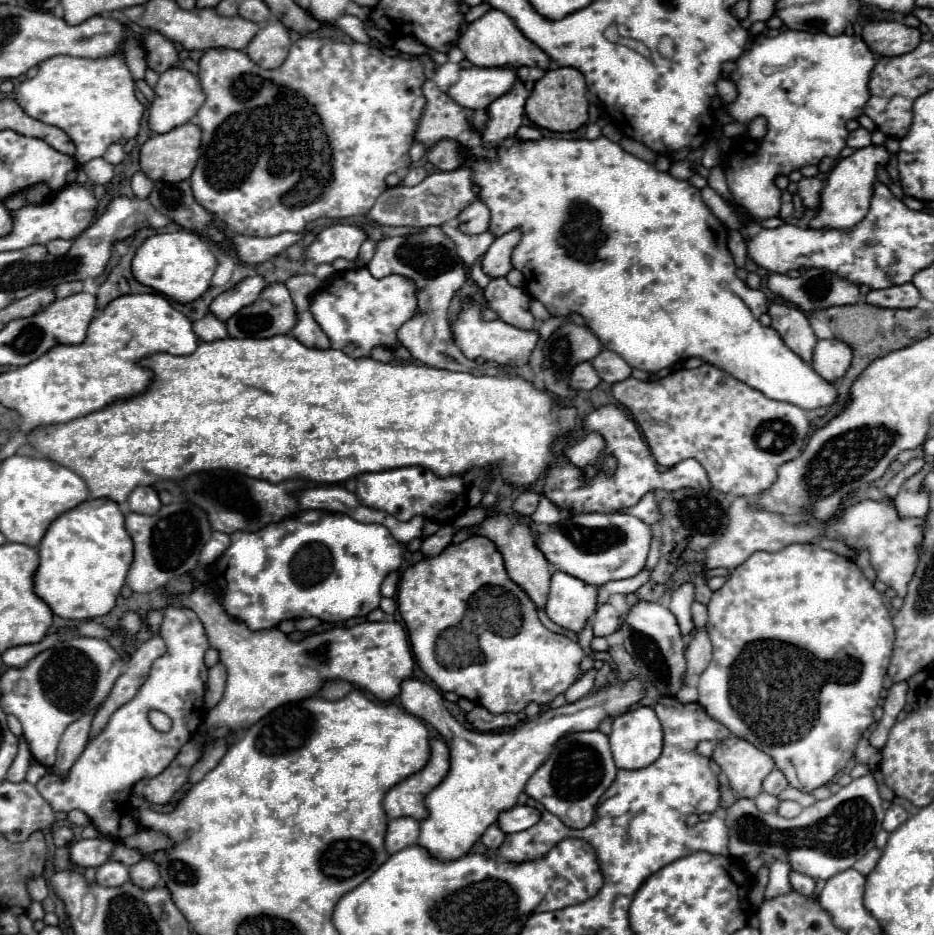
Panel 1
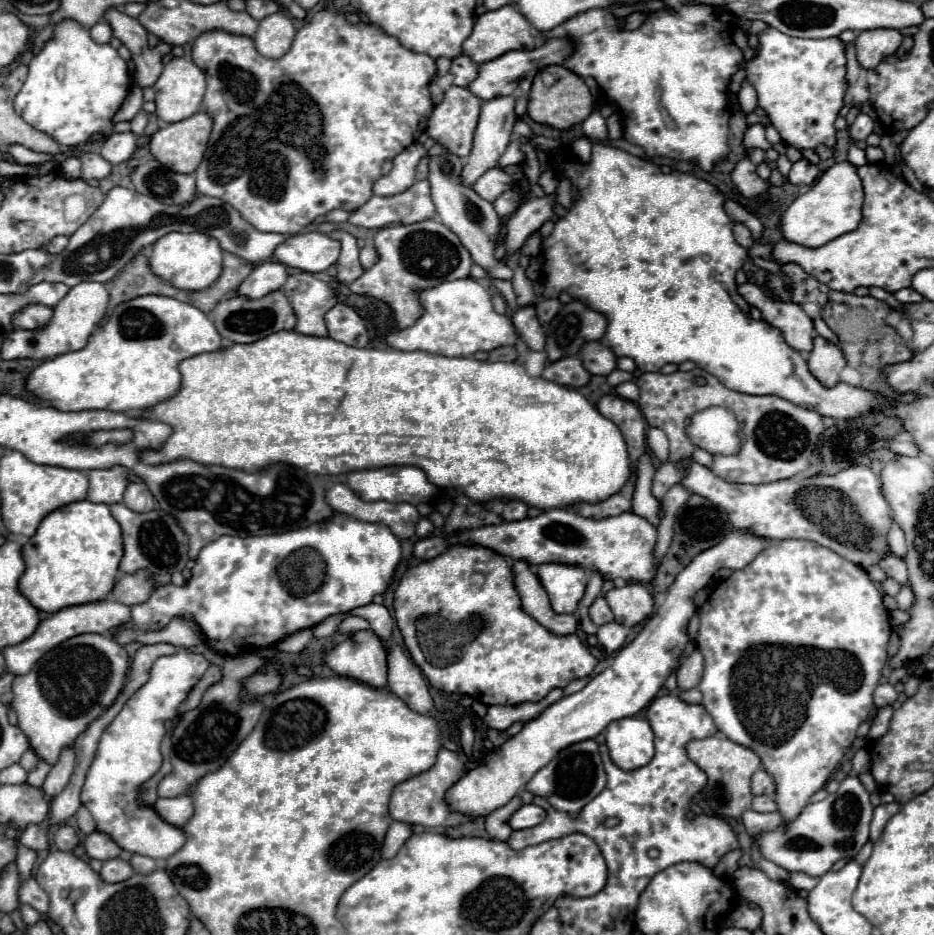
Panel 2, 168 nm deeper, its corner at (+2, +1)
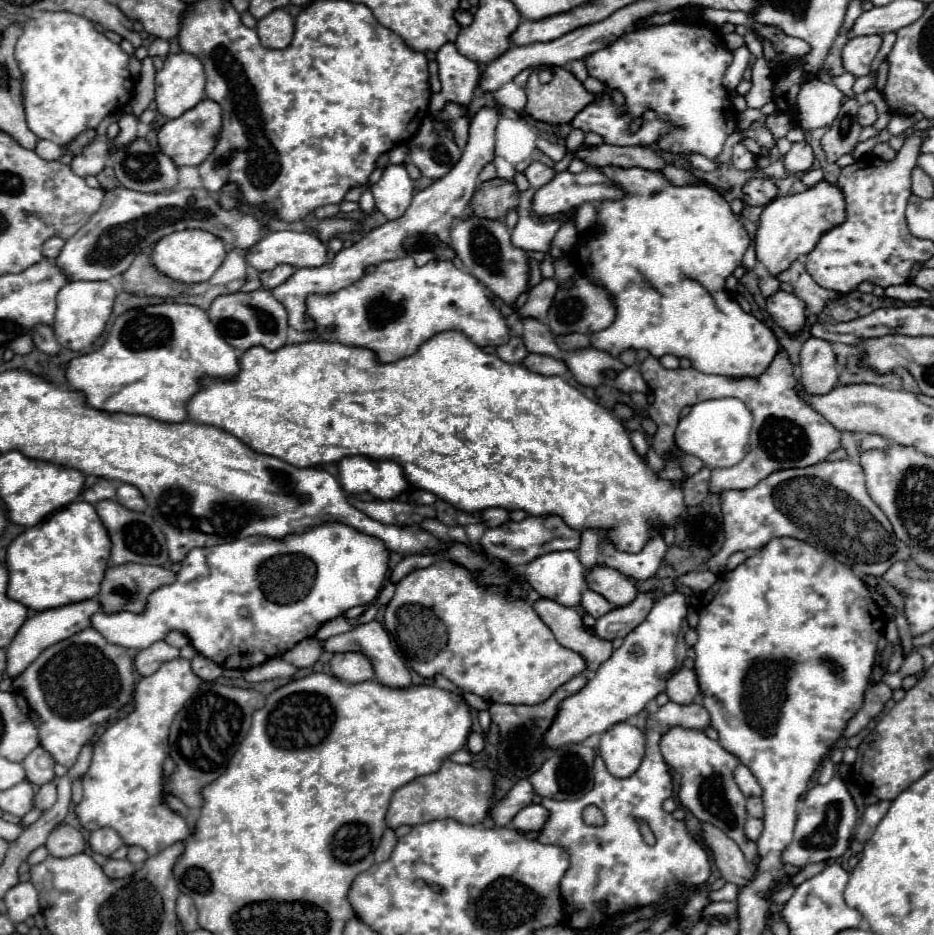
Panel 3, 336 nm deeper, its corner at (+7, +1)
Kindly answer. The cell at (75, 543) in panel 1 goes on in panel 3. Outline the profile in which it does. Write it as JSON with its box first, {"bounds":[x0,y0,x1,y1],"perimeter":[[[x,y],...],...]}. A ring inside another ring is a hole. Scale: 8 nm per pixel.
{"bounds":[6,499,110,611],"perimeter":[[[80,499],[70,503],[68,507],[58,509],[42,523],[26,529],[10,543],[6,557],[6,567],[10,571],[8,597],[18,603],[24,603],[28,609],[34,611],[44,611],[84,599],[94,599],[98,597],[100,583],[104,579],[104,571],[108,565],[110,565],[110,537],[106,535],[106,529],[102,527],[98,513],[94,511],[94,505]]]}

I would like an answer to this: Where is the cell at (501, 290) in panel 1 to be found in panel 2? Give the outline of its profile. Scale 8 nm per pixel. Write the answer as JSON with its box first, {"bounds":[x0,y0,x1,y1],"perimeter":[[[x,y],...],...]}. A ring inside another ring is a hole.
{"bounds":[513,307,545,351],"perimeter":[[[523,307],[515,311],[513,325],[531,351],[545,351],[545,331],[537,319],[535,307]]]}

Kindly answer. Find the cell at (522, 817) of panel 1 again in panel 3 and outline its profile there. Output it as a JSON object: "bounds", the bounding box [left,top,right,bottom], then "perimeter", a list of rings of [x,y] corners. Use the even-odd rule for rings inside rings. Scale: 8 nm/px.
{"bounds":[512,805,548,833],"perimeter":[[[528,805],[512,819],[512,827],[522,833],[538,833],[548,819],[548,811],[542,805]]]}

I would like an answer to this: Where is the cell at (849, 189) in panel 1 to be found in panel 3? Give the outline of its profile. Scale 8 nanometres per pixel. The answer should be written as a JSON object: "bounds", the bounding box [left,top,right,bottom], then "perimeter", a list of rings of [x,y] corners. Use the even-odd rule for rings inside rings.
{"bounds":[756,179,846,275],"perimeter":[[[826,179],[818,181],[814,187],[786,197],[776,197],[770,201],[760,217],[760,227],[756,231],[756,257],[764,263],[770,275],[778,275],[790,267],[790,263],[800,257],[808,255],[818,239],[838,227],[838,223],[846,221],[846,201],[842,189]]]}

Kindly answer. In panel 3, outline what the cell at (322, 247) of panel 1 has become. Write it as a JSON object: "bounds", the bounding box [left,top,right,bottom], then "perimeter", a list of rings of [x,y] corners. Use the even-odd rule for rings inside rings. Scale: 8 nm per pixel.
{"bounds":[248,231,328,271],"perimeter":[[[278,231],[266,233],[266,237],[256,243],[248,255],[248,265],[256,267],[258,271],[274,269],[276,265],[292,265],[292,267],[322,267],[326,263],[328,247],[318,243],[310,233],[296,233],[296,231]]]}

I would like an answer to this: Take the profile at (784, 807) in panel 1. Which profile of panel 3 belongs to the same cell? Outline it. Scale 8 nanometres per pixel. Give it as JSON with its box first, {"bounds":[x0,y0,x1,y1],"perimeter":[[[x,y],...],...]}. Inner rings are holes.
{"bounds":[744,817,764,841],"perimeter":[[[748,817],[746,825],[744,825],[744,833],[746,833],[746,837],[748,837],[748,839],[756,841],[756,839],[762,835],[762,827],[764,827],[762,819],[754,819],[754,817]]]}

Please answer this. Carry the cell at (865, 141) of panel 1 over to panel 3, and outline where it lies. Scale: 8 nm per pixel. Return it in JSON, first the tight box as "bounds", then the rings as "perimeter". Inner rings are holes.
{"bounds":[858,105,876,127],"perimeter":[[[862,105],[860,109],[858,109],[858,123],[860,123],[860,127],[870,127],[870,125],[874,125],[874,121],[876,121],[876,109],[874,109],[874,105]]]}

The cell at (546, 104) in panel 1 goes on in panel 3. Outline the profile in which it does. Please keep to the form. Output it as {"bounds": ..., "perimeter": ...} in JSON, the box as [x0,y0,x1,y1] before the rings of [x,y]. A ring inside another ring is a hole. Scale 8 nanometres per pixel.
{"bounds":[526,67,594,125],"perimeter":[[[552,67],[552,81],[542,85],[538,81],[536,71],[530,73],[530,79],[526,83],[526,95],[528,95],[528,103],[526,103],[526,113],[538,121],[544,123],[552,123],[552,125],[560,125],[560,123],[570,123],[574,119],[574,115],[578,115],[586,105],[590,105],[594,101],[594,95],[588,93],[584,89],[584,85],[566,69],[562,67]]]}

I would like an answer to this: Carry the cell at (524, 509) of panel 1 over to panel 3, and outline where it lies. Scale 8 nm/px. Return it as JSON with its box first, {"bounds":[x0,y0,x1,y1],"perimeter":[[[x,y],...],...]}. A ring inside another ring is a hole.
{"bounds":[482,507,510,527],"perimeter":[[[494,507],[494,509],[486,509],[482,513],[482,521],[488,525],[488,527],[500,527],[502,523],[506,523],[510,517],[508,517],[508,511],[502,509],[502,507]]]}

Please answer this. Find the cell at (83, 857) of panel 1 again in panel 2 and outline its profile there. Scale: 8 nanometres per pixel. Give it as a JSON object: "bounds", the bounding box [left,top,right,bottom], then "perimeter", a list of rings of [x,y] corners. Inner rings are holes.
{"bounds":[85,831,121,861],"perimeter":[[[93,831],[87,841],[85,841],[85,851],[91,859],[99,859],[99,861],[107,861],[107,859],[115,859],[121,853],[121,847],[117,847],[117,843],[109,837],[103,835],[99,831]]]}

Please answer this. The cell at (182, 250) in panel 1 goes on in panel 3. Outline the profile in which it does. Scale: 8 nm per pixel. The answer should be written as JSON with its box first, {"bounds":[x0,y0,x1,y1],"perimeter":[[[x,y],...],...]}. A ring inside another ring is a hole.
{"bounds":[152,229,226,285],"perimeter":[[[184,229],[184,231],[170,233],[162,237],[152,249],[154,267],[158,267],[158,271],[162,271],[166,277],[186,285],[208,281],[224,259],[226,259],[226,249],[222,239],[202,229]]]}

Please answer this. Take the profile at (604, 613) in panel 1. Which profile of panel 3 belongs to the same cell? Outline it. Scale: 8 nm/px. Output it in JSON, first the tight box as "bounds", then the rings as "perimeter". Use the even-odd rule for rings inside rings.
{"bounds":[580,589,612,619],"perimeter":[[[590,589],[582,593],[582,603],[580,603],[580,605],[582,605],[584,611],[586,611],[588,615],[592,615],[594,619],[606,615],[606,613],[612,609],[612,605],[610,605],[602,595],[598,595],[598,593],[590,591]]]}

